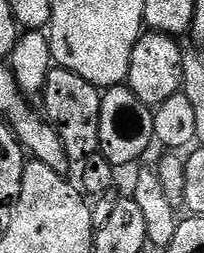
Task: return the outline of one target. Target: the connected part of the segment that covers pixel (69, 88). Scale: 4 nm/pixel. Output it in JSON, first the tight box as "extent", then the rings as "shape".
{"extent":[39,67,102,163],"shape":[[[60,67],[49,70],[45,85],[42,87],[39,100],[45,104],[44,116],[62,140],[63,147],[70,161],[80,163],[101,148],[99,143],[99,107],[102,90],[96,85],[87,83],[83,75],[75,75],[75,71],[67,71]]]}

